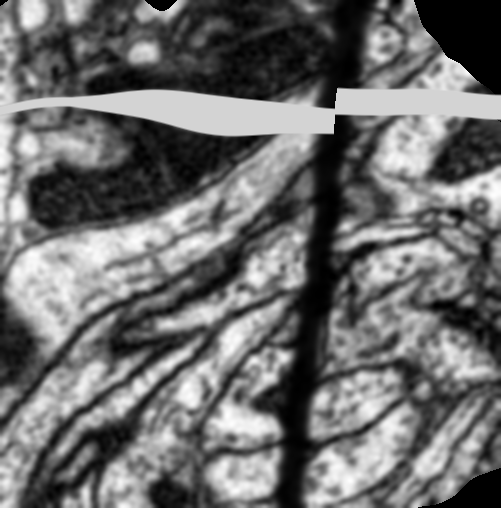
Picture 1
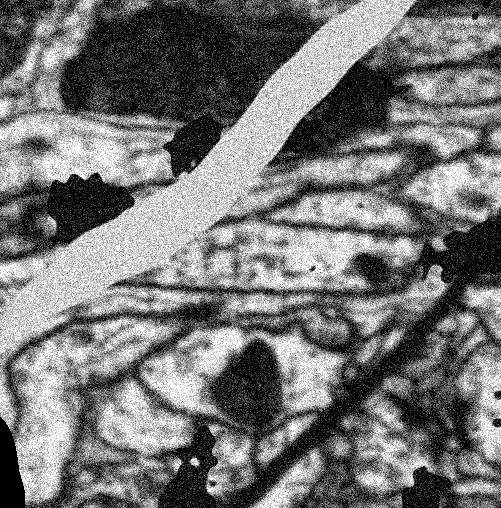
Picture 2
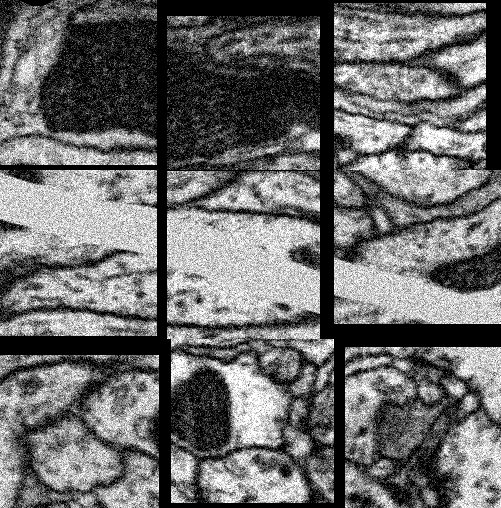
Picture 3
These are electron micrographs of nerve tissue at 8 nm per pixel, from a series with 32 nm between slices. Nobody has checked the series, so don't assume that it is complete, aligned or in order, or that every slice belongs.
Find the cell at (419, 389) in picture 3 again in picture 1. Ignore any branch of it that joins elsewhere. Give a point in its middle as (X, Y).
(472, 247)

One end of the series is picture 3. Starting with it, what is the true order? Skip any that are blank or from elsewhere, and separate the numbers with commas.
3, 2, 1

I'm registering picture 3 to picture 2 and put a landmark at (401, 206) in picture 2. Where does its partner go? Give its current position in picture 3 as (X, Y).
(350, 178)

